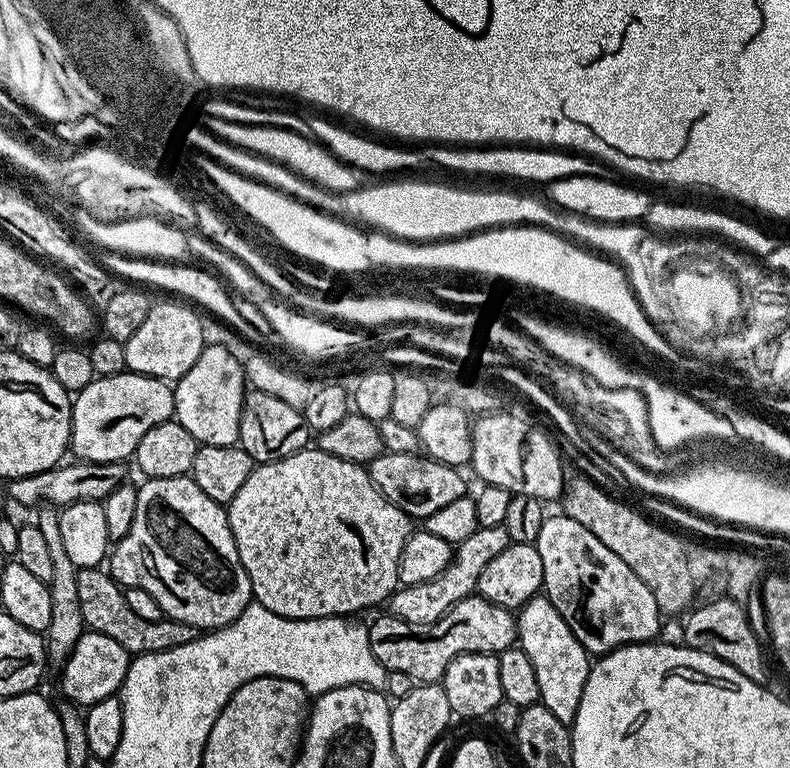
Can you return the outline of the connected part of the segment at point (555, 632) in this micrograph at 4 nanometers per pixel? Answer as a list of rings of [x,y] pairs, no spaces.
[[[543,594],[532,596],[515,613],[515,617],[518,647],[534,665],[540,703],[554,714],[554,718],[558,718],[558,722],[572,725],[578,714],[578,702],[582,702],[582,690],[586,690],[590,654],[582,642],[574,638],[574,630],[566,626],[566,618],[558,614],[556,607]]]

